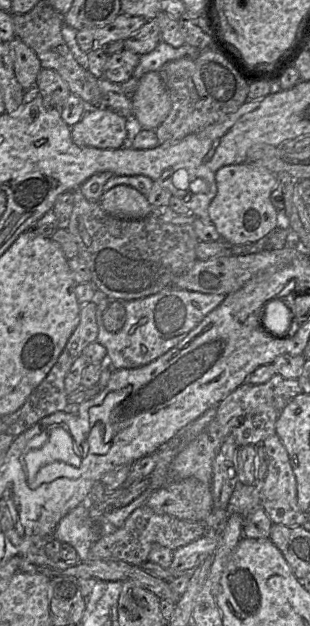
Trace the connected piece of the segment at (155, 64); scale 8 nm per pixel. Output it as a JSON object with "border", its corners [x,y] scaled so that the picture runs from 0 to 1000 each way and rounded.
{"border":[[[516,65],[506,75],[484,85],[452,89],[452,99],[435,109],[429,121],[452,125],[487,113],[513,113],[555,96],[584,93],[632,93],[645,86],[645,78],[610,70],[584,75],[558,75],[529,65]]]}

